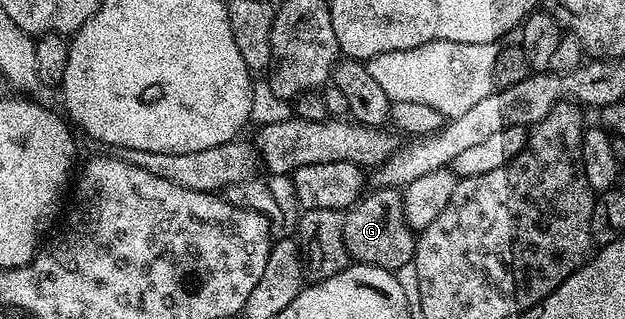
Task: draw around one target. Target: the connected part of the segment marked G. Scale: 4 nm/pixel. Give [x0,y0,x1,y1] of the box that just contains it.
[344,186,416,273]

